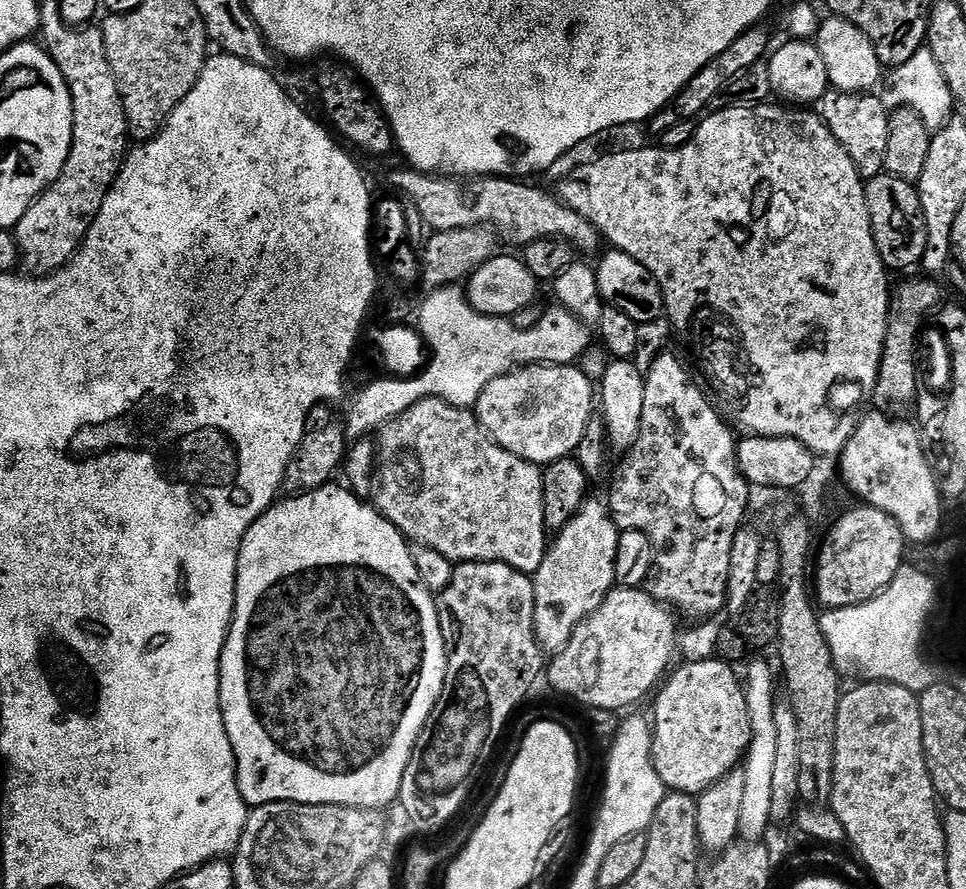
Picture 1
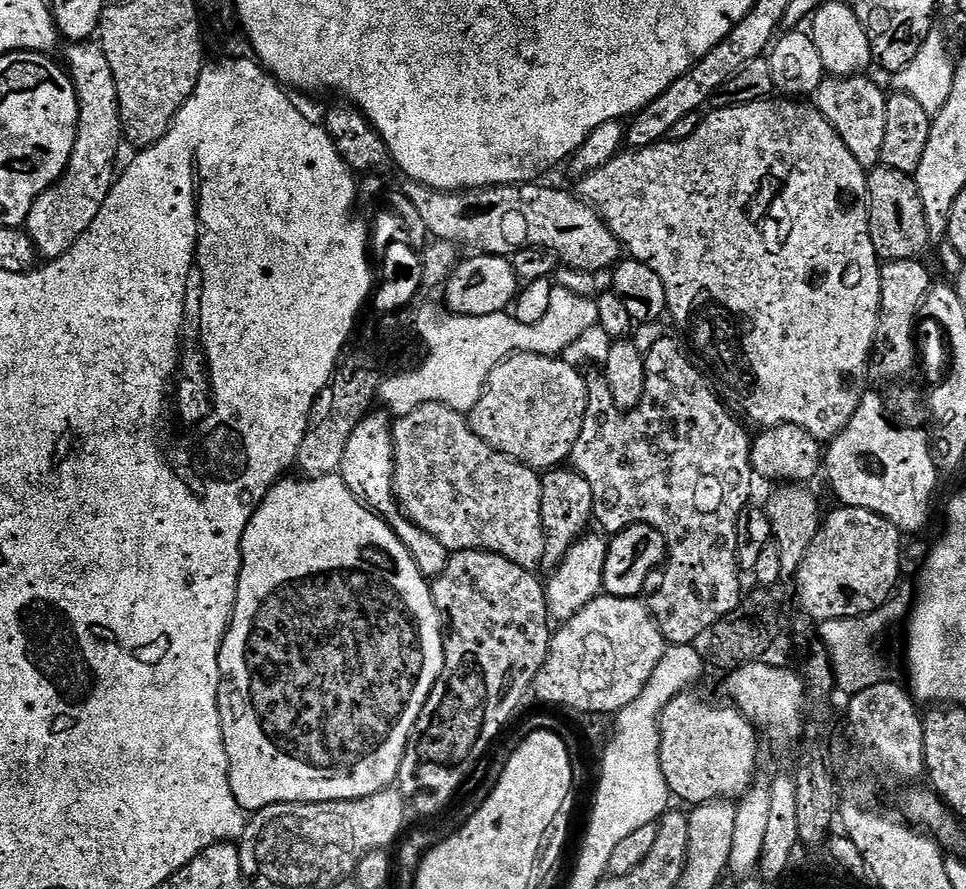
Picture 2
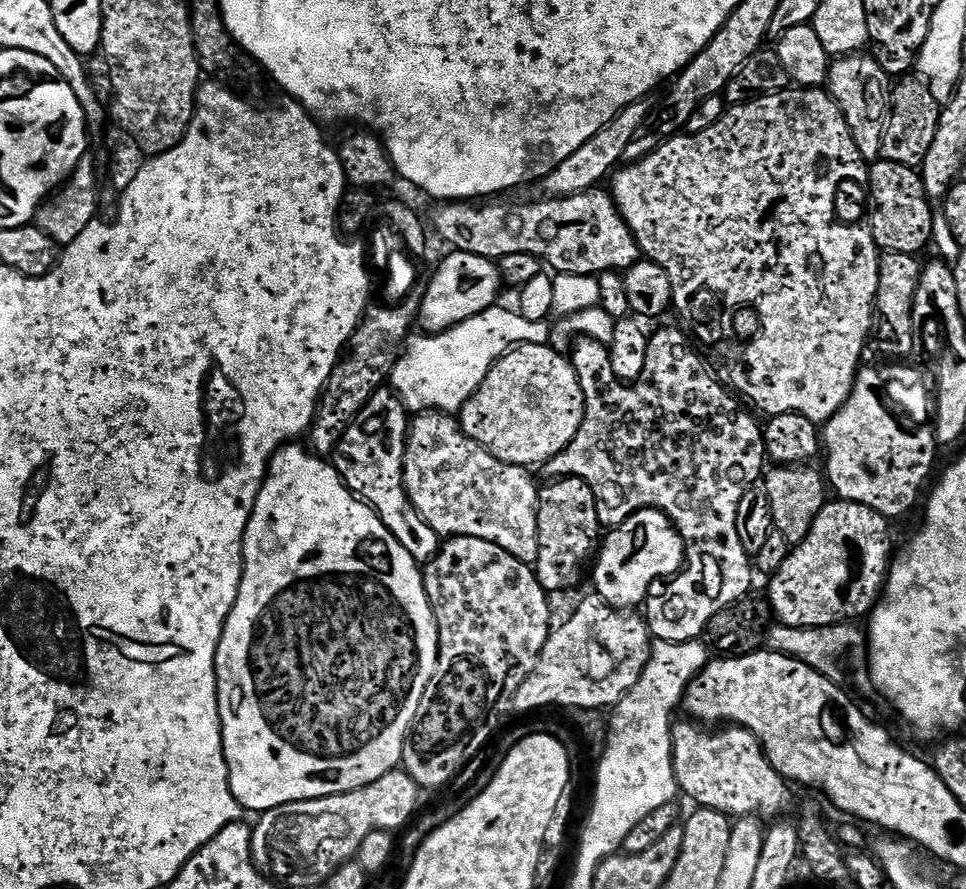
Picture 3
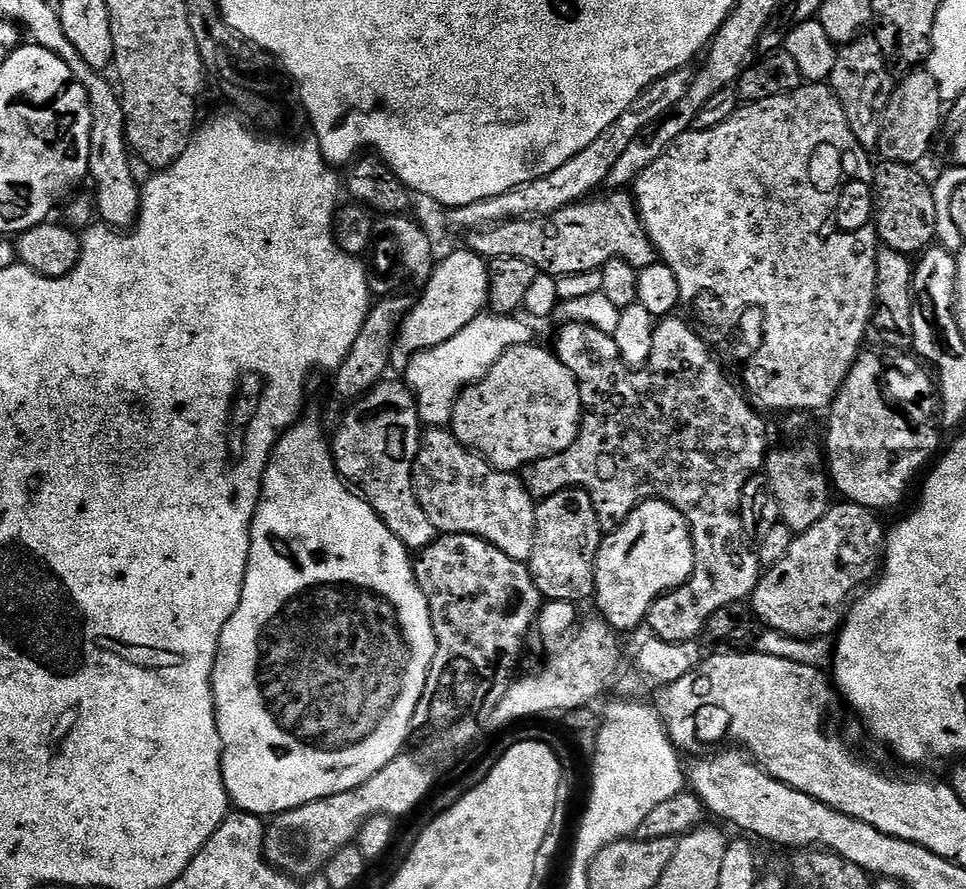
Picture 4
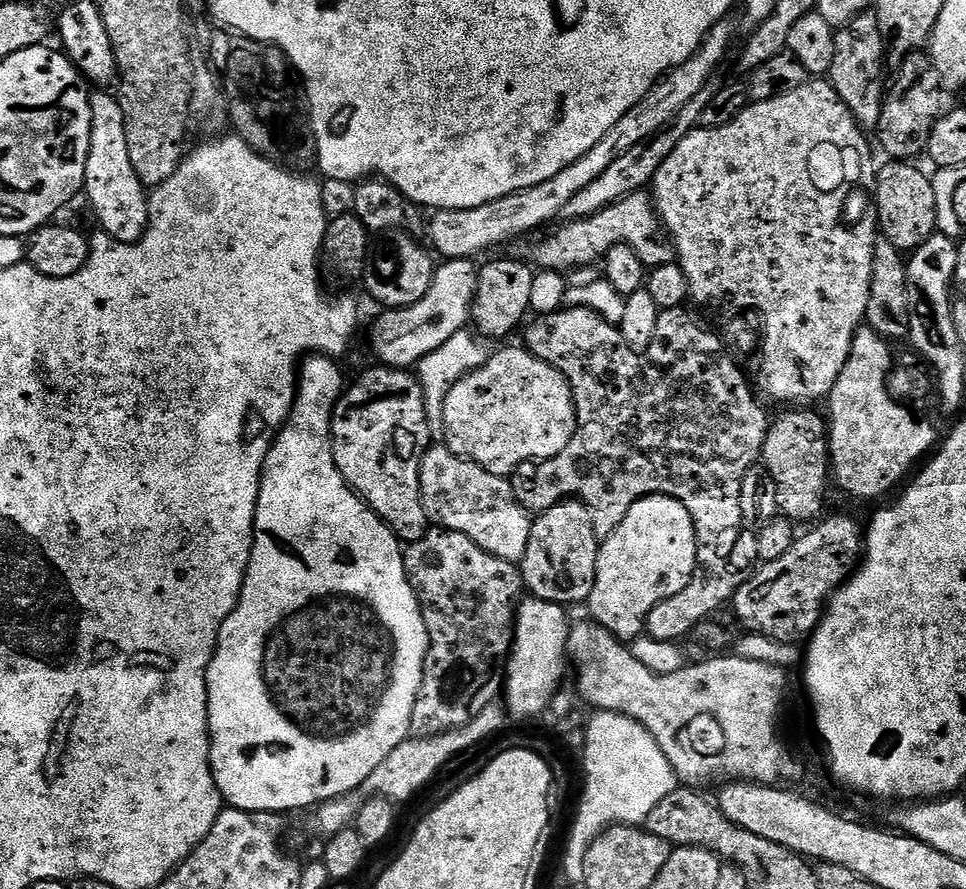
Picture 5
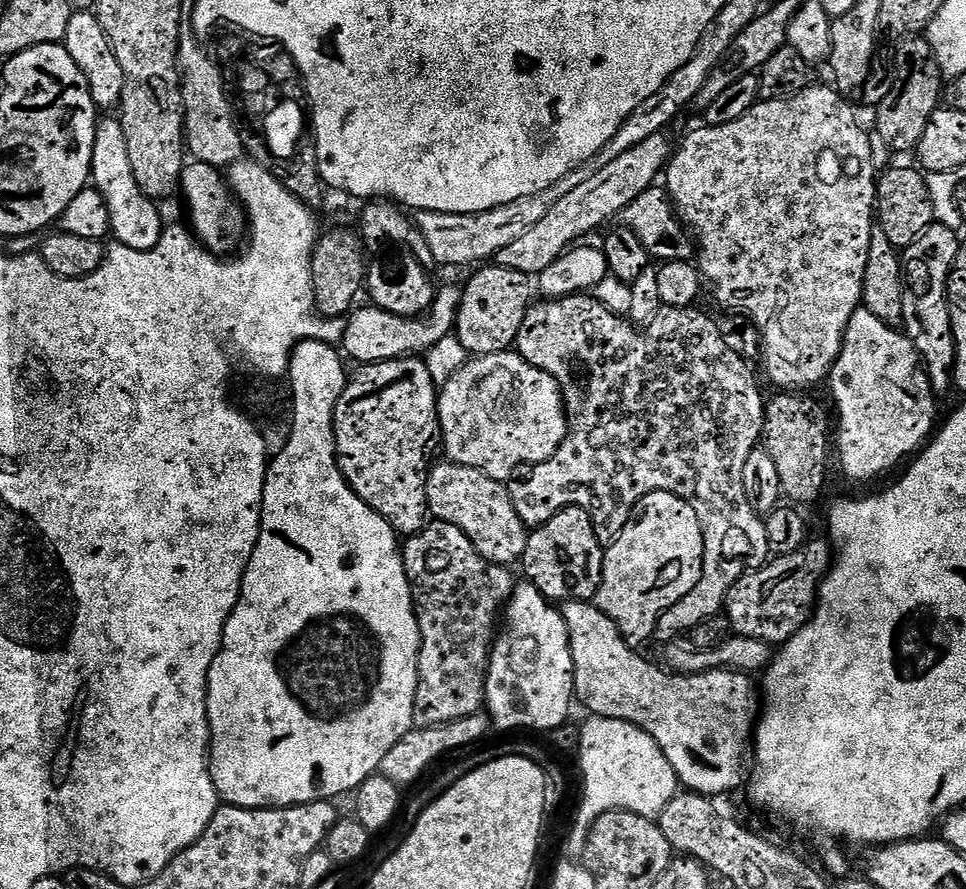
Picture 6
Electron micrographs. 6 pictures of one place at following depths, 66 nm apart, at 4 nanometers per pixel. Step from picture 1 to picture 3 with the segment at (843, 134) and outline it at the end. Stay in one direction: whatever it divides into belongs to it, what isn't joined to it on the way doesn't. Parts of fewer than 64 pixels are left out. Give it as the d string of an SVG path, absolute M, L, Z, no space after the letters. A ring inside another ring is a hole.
M857 54L831 61L826 81L826 91L832 101L842 110L854 138L854 146L866 162L875 162L882 157L882 142L886 121L890 115L890 77L882 70L875 55Z

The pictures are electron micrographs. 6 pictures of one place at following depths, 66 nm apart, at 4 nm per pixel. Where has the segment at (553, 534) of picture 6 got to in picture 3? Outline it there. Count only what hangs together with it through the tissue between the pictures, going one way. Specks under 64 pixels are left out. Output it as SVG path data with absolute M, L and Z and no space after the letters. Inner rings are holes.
M565 476L562 480L553 480L545 485L545 488L543 485L539 489L538 558L534 567L538 582L545 592L555 594L567 588L576 588L583 576L585 579L586 569L597 555L602 540L602 525L594 490L590 490L582 478Z

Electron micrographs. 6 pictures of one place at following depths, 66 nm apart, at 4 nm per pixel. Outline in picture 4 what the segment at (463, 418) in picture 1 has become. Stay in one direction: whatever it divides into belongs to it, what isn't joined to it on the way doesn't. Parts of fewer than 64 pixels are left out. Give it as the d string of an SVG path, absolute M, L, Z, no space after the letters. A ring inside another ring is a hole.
M447 427L423 433L412 471L416 497L434 522L437 533L470 534L498 546L502 554L527 561L534 550L536 505L523 479L515 472L498 470L477 452L471 452Z

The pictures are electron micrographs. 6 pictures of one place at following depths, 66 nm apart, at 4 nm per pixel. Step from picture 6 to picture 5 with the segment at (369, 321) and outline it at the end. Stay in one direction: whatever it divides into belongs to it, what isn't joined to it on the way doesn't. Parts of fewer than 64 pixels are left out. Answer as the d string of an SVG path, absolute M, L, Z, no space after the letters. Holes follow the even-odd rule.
M473 259L443 261L422 299L405 308L381 311L381 316L372 324L372 352L383 367L415 369L426 354L434 354L434 350L450 342L454 334L465 331L477 290L479 269L475 264Z

